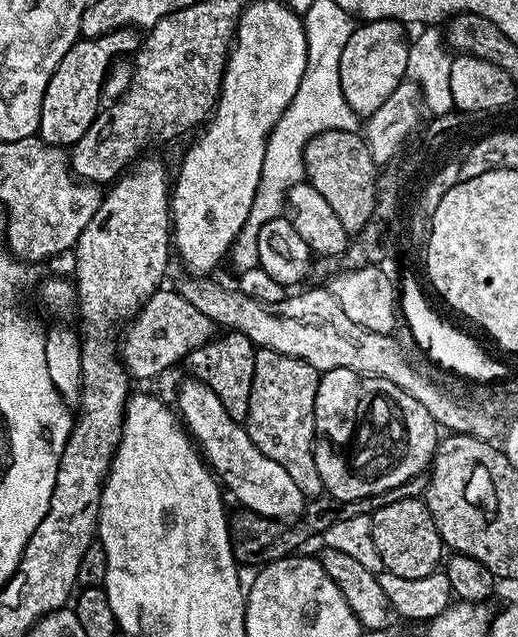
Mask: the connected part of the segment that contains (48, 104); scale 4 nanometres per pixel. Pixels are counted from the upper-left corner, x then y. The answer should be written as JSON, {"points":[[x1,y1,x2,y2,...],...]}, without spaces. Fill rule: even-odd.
{"points":[[135,30,111,31,97,39,76,40,76,44,58,61,58,69,50,77,50,85,46,85,46,93,42,97,42,113,40,114,39,138,50,147,71,148,90,129,102,110,100,104,100,86,104,83,104,74,108,66,123,51,135,52,142,42]]}

